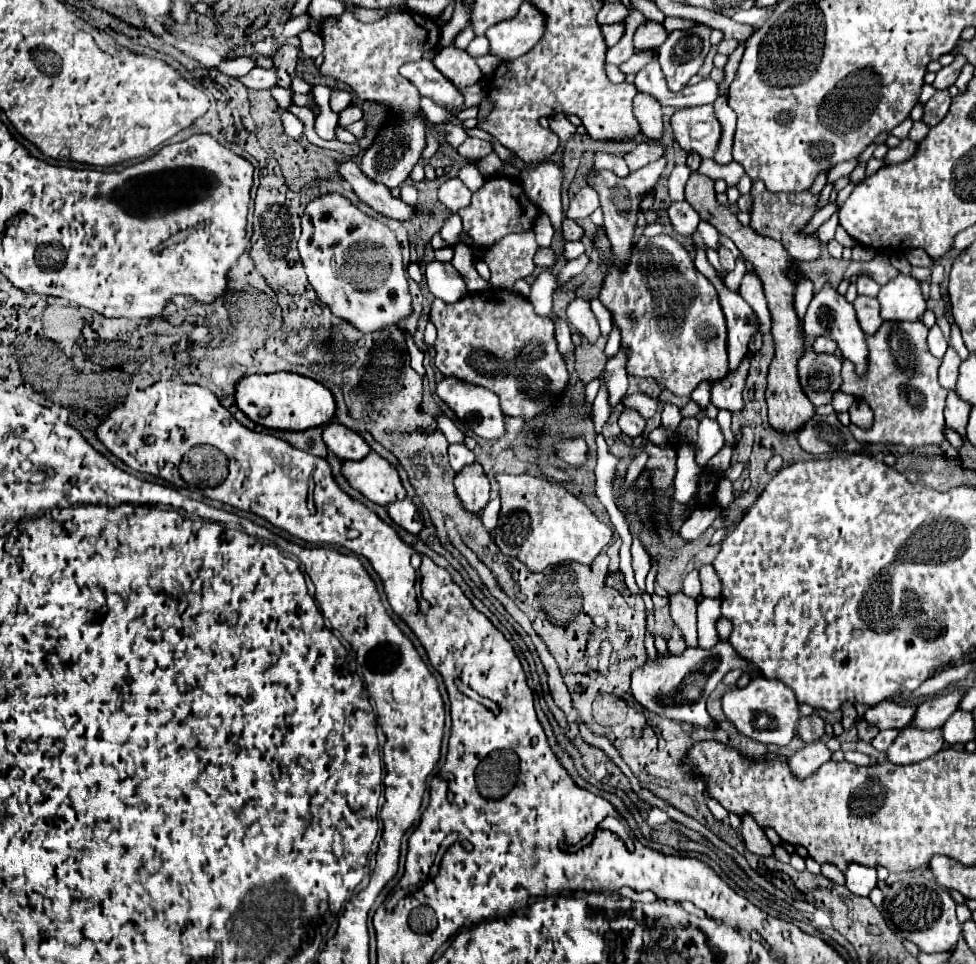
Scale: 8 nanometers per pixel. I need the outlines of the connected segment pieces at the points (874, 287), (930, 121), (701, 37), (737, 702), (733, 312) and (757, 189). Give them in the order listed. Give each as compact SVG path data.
M862 276L862 278L856 280L856 290L858 290L858 294L866 294L866 296L876 297L878 290L880 290L880 286L878 286L872 278Z
M942 90L942 92L936 92L924 106L924 114L922 114L922 122L928 124L930 128L936 126L940 122L942 116L946 116L950 108L950 94L948 90Z
M696 26L688 32L670 32L666 44L658 48L660 66L670 92L680 92L686 88L690 78L700 70L708 50L710 50L708 26Z
M760 676L752 678L752 682L746 688L730 688L722 698L722 710L738 732L762 744L776 746L786 746L796 736L796 726L800 720L794 690L782 684L780 680L768 680Z
M720 280L714 284L720 294L720 304L726 314L727 351L729 372L735 370L748 352L748 342L760 324L752 308L740 294L730 292Z
M760 180L752 182L752 210L750 210L750 226L768 238L778 240L790 256L798 256L800 260L818 260L820 258L820 240L816 234L802 234L804 226L812 220L818 208L820 194L806 192L768 192Z

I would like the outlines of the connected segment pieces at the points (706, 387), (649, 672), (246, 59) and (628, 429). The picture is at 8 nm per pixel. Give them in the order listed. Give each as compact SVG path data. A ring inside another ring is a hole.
M704 382L704 384L700 384L700 386L696 388L696 392L690 396L690 398L698 404L700 410L706 410L708 404L710 404L710 396L708 396L708 394L710 394L710 386L712 386L710 382L708 382L708 384Z
M718 642L714 648L704 650L699 647L687 647L680 656L658 654L658 660L646 660L642 666L632 670L632 694L638 704L646 710L666 716L676 722L688 722L694 726L714 728L716 722L706 712L706 698L724 678L724 674L732 668L748 670L752 676L758 676L754 668L746 668L742 660L738 660L734 648L728 642Z
M238 56L238 58L232 58L232 60L224 60L216 66L222 74L226 76L234 76L234 78L240 78L244 74L248 74L252 68L256 68L256 58L254 56Z
M624 410L620 414L620 428L622 428L624 436L636 438L644 432L644 418L634 410Z

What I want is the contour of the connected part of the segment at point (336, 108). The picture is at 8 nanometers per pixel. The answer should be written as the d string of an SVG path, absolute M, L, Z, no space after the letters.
M334 90L330 98L330 108L332 112L342 112L352 104L352 94L348 90Z

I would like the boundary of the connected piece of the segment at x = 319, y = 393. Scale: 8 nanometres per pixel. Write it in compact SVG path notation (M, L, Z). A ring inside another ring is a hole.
M252 374L238 380L234 388L234 404L256 424L270 430L306 430L322 426L334 418L332 392L320 382L294 374Z

